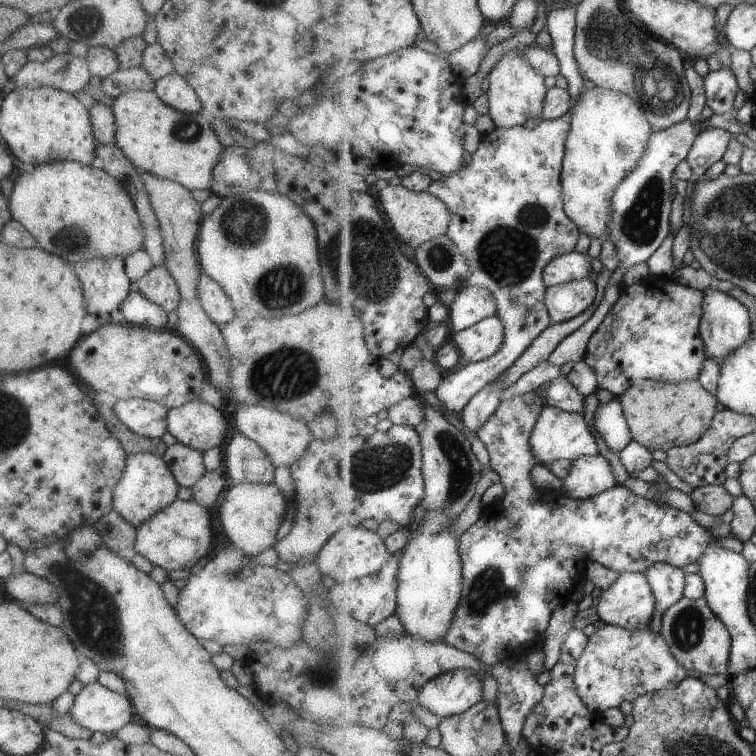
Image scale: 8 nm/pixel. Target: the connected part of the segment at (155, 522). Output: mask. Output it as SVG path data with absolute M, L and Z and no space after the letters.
M175 499L169 506L157 511L135 529L132 552L140 554L152 565L159 566L167 572L194 570L204 561L207 550L211 548L213 532L209 510L193 500Z

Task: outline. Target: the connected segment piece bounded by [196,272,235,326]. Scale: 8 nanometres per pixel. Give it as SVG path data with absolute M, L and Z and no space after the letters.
M203 272L199 275L196 293L202 309L217 326L228 323L235 318L229 297L217 282Z

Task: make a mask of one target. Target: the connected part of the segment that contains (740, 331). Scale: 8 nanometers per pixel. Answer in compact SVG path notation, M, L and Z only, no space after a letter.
M715 288L705 290L703 302L703 322L701 322L701 335L706 345L706 356L710 356L720 366L721 362L737 350L741 344L749 340L751 334L751 314L749 308L733 298L731 294L719 292Z

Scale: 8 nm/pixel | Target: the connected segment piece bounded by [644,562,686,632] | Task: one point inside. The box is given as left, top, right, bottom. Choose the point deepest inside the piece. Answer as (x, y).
(667, 582)

